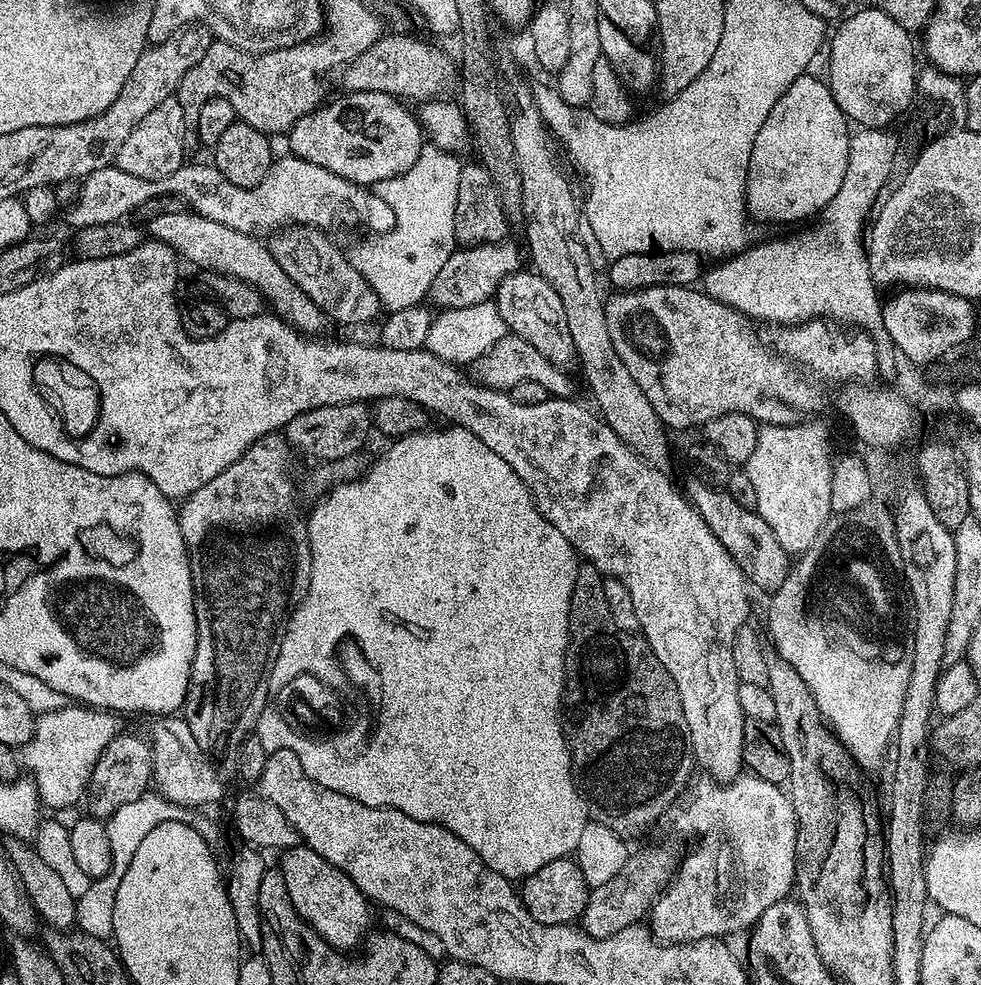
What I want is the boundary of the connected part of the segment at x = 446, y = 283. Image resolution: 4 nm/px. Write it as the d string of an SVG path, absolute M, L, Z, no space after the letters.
M512 243L483 244L473 248L460 248L452 252L450 258L446 258L446 266L438 270L438 278L434 278L427 299L440 310L474 306L492 300L502 281L510 274L521 271L522 248L521 245L519 248Z

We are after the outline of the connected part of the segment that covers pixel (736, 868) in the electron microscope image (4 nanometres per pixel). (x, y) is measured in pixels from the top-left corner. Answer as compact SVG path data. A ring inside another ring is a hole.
M741 774L736 779L727 782L717 782L711 778L704 778L701 784L694 784L681 795L678 803L675 805L674 812L680 815L676 820L677 830L684 836L697 836L696 845L693 846L692 853L681 864L679 861L678 867L669 880L667 888L660 893L660 897L652 903L650 909L650 921L652 920L650 931L662 944L693 944L696 940L731 938L743 933L745 930L751 929L755 925L756 919L767 908L772 906L774 902L785 899L793 891L796 883L796 819L794 818L794 806L791 799L784 797L783 800L782 797L776 796L773 800L756 800L766 791L765 782L762 778L751 774Z

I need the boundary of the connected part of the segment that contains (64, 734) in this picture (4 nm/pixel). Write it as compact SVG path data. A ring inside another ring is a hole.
M65 706L53 712L41 712L36 716L34 734L22 749L22 764L27 775L38 786L41 805L48 808L68 808L80 799L85 799L86 789L92 783L92 771L106 746L116 736L121 735L121 717L107 710L97 710L87 706Z

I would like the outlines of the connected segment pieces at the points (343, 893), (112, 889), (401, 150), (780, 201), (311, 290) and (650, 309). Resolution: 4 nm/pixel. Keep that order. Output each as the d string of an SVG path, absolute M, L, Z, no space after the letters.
M307 846L287 849L278 861L278 867L286 894L294 906L294 910L307 922L331 948L349 950L356 948L369 935L368 927L372 924L373 905L368 897L354 886L352 879L338 866L326 862L322 854L318 854Z
M149 790L134 802L122 806L112 816L107 817L106 827L110 838L112 869L104 876L95 877L90 890L86 890L86 894L82 894L77 899L75 927L88 936L111 941L114 930L114 898L118 886L122 882L122 874L126 874L126 866L130 866L130 858L134 858L134 854L138 854L138 845L145 840L146 834L150 834L150 830L154 830L154 826L162 826L162 822L171 820L181 820L184 824L194 825L204 840L216 842L220 836L219 830L208 820L196 821L196 816L197 813L193 809L183 808L161 796L159 791Z
M349 92L341 97L341 100L333 99L325 103L293 125L286 136L292 143L291 155L301 156L306 162L314 162L314 166L330 170L330 174L338 174L361 186L375 186L384 180L400 176L410 170L414 162L418 162L418 154L424 149L426 137L419 119L414 115L413 109L412 112L408 109L411 107L407 103L381 92Z
M812 75L800 76L788 87L786 94L782 94L782 98L778 98L778 102L774 102L774 110L770 110L770 115L766 117L766 122L762 122L762 126L754 138L754 150L750 150L750 166L748 167L746 198L744 199L749 217L753 221L765 220L768 224L796 224L799 220L810 219L811 216L819 217L830 202L830 198L834 198L834 194L838 194L838 189L842 186L842 177L846 175L846 162L850 154L850 121L838 106L838 102L834 102L834 94L829 90L827 83L821 77L819 80L818 77Z
M293 226L271 237L270 251L278 266L282 266L282 270L286 270L290 278L294 278L296 285L324 311L329 321L368 324L382 312L378 294L374 294L370 282L366 282L366 278L358 274L346 252L328 236L331 235L319 228Z
M655 284L649 288L639 288L633 292L613 291L607 297L604 313L606 314L606 326L610 330L610 342L614 342L614 350L618 350L618 358L622 358L622 366L630 370L630 378L642 386L642 394L650 398L650 406L658 414L658 418L669 429L675 428L696 428L699 429L706 422L718 418L722 414L737 412L746 414L751 420L759 422L761 425L766 424L802 424L813 419L812 416L824 404L824 384L840 384L847 386L853 382L872 382L877 379L878 369L876 366L876 343L866 332L859 330L849 330L845 325L827 318L819 320L807 320L804 324L793 324L780 336L780 356L764 340L756 337L756 332L751 328L749 317L743 312L736 311L735 308L726 306L714 298L710 298L702 290L689 286L679 288L673 284Z

